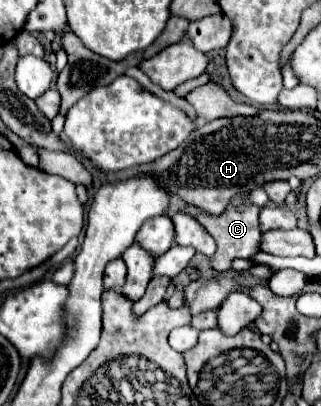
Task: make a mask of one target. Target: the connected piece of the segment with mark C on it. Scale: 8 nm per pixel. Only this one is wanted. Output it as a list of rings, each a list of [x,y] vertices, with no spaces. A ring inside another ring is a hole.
[[[230,202],[230,206],[220,214],[220,216],[210,216],[210,214],[198,214],[196,220],[206,228],[206,232],[216,240],[216,252],[208,258],[212,270],[216,272],[226,272],[232,268],[232,260],[234,258],[250,258],[258,252],[258,244],[260,244],[260,224],[258,224],[258,212],[260,208],[254,204],[234,204]]]

